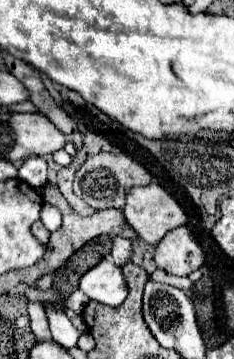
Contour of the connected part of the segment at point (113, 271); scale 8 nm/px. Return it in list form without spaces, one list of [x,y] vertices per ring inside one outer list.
[[[106,259],[80,277],[80,291],[90,299],[110,307],[124,303],[128,295],[122,269]]]

